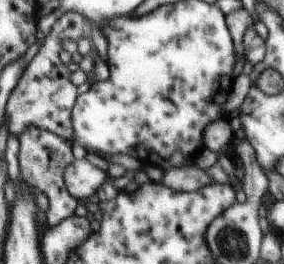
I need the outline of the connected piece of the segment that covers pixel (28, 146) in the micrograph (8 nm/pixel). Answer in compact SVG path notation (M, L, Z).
M28 127L24 133L17 136L20 141L20 176L33 189L38 189L48 197L48 211L46 211L47 227L56 227L64 219L74 214L79 203L66 189L64 183L64 169L72 163L73 157L71 142L66 142L46 129Z

